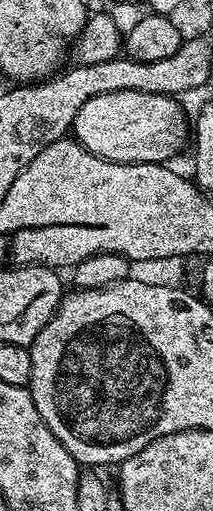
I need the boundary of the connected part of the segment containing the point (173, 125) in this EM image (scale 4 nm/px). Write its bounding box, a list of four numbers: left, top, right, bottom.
[71,91,190,163]

